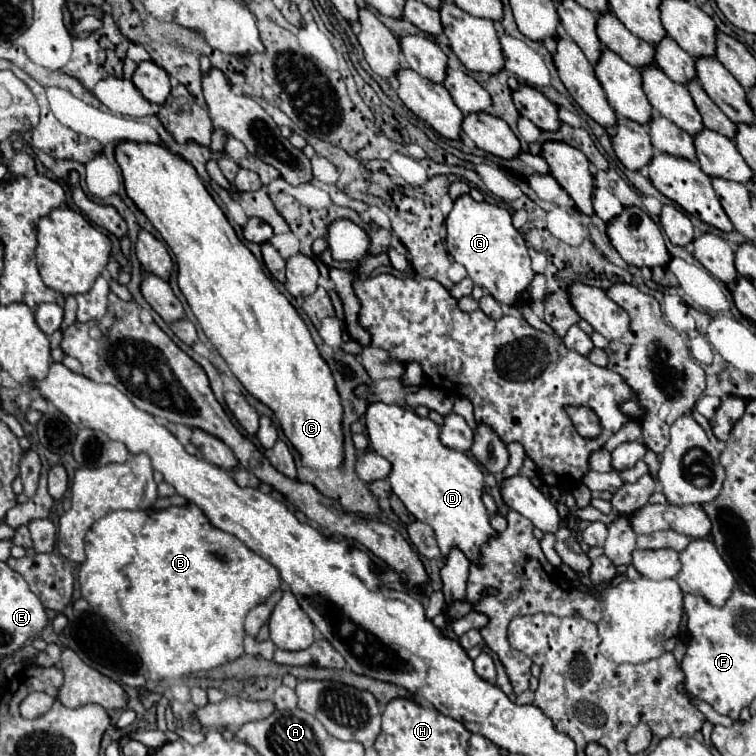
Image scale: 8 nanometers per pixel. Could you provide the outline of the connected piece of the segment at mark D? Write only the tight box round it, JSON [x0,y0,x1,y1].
[365,402,497,562]

